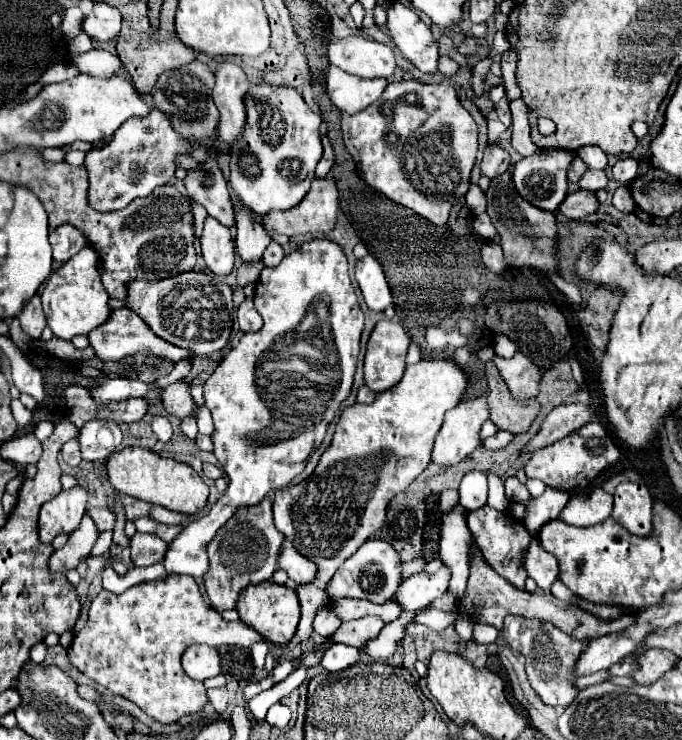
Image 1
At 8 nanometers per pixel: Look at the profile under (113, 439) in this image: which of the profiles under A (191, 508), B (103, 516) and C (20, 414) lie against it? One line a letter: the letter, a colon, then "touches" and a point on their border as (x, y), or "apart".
A: touches (112, 454)
B: apart
C: apart

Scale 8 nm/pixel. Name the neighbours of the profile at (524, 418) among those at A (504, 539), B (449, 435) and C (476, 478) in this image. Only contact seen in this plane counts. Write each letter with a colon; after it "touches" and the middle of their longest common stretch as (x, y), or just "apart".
A: apart
B: touches (487, 404)
C: apart

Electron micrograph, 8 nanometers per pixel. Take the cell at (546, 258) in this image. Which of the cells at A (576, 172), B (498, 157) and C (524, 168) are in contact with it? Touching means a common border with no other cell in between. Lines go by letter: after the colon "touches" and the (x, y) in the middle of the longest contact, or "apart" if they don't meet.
A: apart
B: touches (501, 173)
C: touches (526, 198)

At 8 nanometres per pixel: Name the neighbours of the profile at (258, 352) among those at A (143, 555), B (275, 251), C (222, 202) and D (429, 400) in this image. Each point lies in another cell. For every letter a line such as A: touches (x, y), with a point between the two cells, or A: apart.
A: touches (165, 553)
B: touches (277, 265)
C: apart
D: touches (279, 489)

